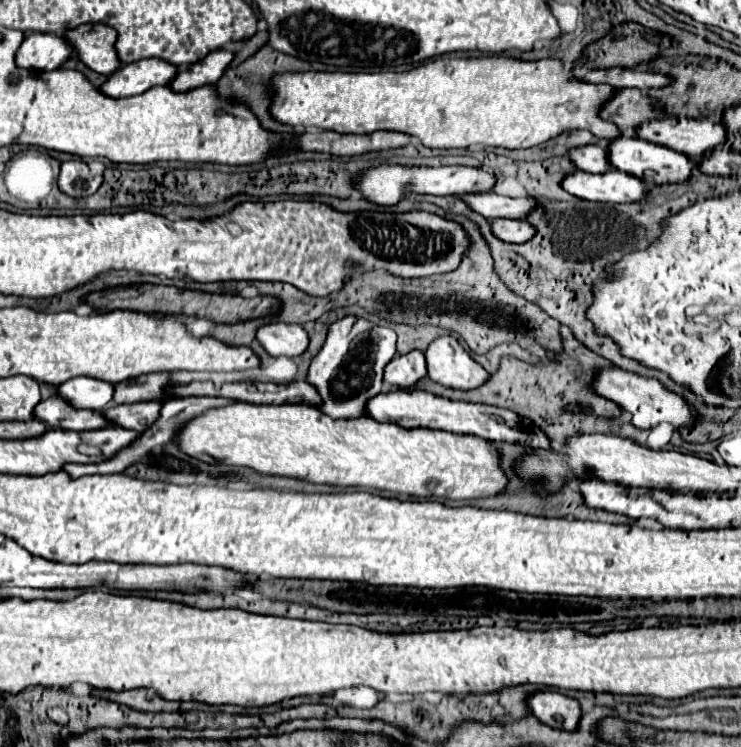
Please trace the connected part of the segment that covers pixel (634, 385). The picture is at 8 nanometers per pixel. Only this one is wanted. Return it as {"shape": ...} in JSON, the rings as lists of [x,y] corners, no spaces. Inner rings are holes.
{"shape":[[[610,368],[610,370],[598,372],[598,376],[594,380],[594,390],[596,390],[596,394],[600,394],[600,396],[616,402],[624,410],[628,410],[632,414],[632,424],[636,428],[654,428],[662,422],[668,422],[674,428],[684,428],[684,426],[692,426],[696,422],[696,414],[694,414],[694,408],[690,406],[690,402],[686,402],[680,394],[668,390],[656,378],[642,378],[628,370]]]}

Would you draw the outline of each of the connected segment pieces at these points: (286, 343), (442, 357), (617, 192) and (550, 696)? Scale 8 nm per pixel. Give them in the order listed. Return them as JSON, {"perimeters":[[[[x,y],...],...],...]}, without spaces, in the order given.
{"perimeters":[[[[270,324],[262,326],[256,334],[258,342],[270,356],[300,356],[306,352],[310,338],[298,324]]],[[[452,336],[434,340],[424,352],[428,378],[454,390],[476,390],[490,380],[490,372],[474,362]]],[[[578,170],[564,178],[562,188],[582,200],[612,204],[640,202],[648,194],[648,188],[642,180],[620,170],[610,170],[606,174],[588,174]]],[[[536,692],[526,698],[526,706],[532,716],[542,724],[560,730],[574,730],[580,720],[580,706],[574,698],[558,692]]]]}

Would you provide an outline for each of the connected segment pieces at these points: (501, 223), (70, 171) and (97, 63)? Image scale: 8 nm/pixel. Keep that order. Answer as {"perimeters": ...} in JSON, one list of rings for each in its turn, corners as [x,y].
{"perimeters":[[[[494,220],[492,222],[492,234],[504,242],[514,242],[514,244],[528,242],[528,238],[534,238],[534,232],[536,228],[526,220]]],[[[68,160],[62,162],[58,186],[64,194],[72,198],[82,198],[94,194],[100,188],[102,180],[104,176],[94,176],[84,160]]],[[[94,24],[94,26],[78,26],[74,30],[66,30],[64,34],[70,38],[72,46],[78,50],[82,62],[100,74],[114,74],[122,66],[116,52],[116,30],[110,26]]]]}

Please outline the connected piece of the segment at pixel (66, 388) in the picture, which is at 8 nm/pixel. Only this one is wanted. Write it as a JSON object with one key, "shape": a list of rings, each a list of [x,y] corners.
{"shape":[[[82,376],[70,378],[68,382],[58,386],[58,394],[72,402],[76,408],[90,408],[90,410],[104,410],[114,394],[114,384],[102,382],[98,378]]]}

